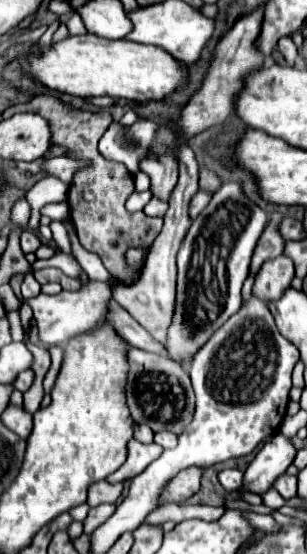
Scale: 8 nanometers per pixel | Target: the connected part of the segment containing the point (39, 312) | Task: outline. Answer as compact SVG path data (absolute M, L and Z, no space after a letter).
M90 280L86 286L82 286L78 292L68 292L62 290L56 296L46 296L46 294L38 294L36 298L26 300L32 310L34 310L34 320L38 326L38 338L44 346L58 346L58 344L66 344L66 340L80 336L84 332L90 332L94 328L98 328L104 320L106 314L106 300L112 298L110 292L110 284L108 282L94 282Z

